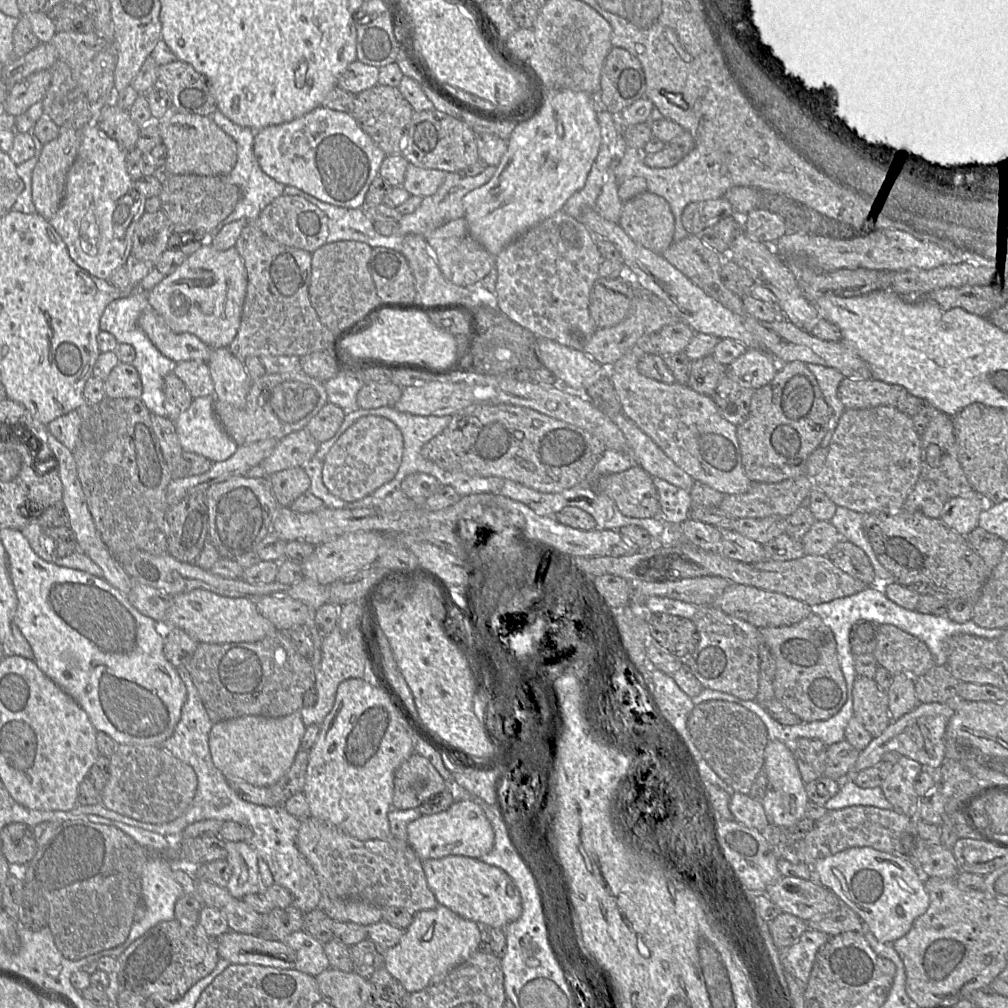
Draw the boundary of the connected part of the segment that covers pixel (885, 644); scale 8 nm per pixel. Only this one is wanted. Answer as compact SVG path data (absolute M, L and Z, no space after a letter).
M891 624L880 625L874 657L892 675L902 673L915 679L935 666L925 643Z

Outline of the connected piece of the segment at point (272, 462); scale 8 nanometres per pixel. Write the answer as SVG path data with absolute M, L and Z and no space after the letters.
M306 429L292 432L278 442L272 453L260 465L267 476L285 469L303 467L307 461L315 457L318 447L319 444Z

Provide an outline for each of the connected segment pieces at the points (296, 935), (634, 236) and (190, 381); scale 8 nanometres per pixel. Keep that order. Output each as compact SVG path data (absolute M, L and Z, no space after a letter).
M297 931L285 938L285 942L296 954L294 969L317 976L330 968L324 945L304 931Z
M649 191L624 202L618 224L632 240L657 254L674 241L675 220L670 205Z
M178 362L174 364L173 372L186 385L193 399L214 395L214 383L207 362Z

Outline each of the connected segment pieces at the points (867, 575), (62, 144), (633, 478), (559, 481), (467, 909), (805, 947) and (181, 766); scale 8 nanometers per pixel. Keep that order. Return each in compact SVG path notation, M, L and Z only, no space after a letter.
M841 539L828 553L831 562L868 585L879 585L867 554L848 540Z
M62 128L56 139L43 145L32 173L32 200L36 213L46 220L55 216L63 201L67 173L77 158L79 147L79 130L73 128Z
M638 465L597 478L594 490L610 497L627 517L651 518L659 515L658 493L653 477Z
M478 403L452 415L449 425L428 441L421 455L440 468L470 476L497 476L544 493L558 493L582 482L606 447L594 435L533 409Z
M450 855L440 859L422 860L427 884L436 900L457 915L480 926L505 928L522 914L518 887L502 869L485 864L480 859Z
M807 929L796 943L787 949L780 949L780 961L784 969L784 976L785 971L792 973L800 981L800 986L804 988L804 991L814 965L816 954L820 947L827 942L828 938L829 936L824 932Z
M119 744L110 757L109 778L100 793L101 803L114 812L147 823L174 821L191 805L197 789L197 777L193 768L180 761L161 746Z

